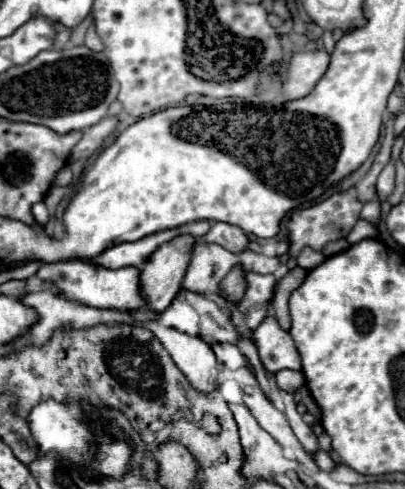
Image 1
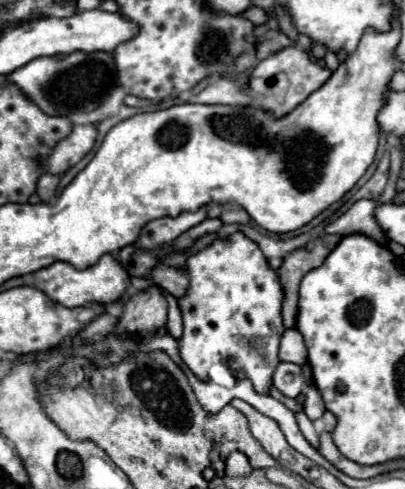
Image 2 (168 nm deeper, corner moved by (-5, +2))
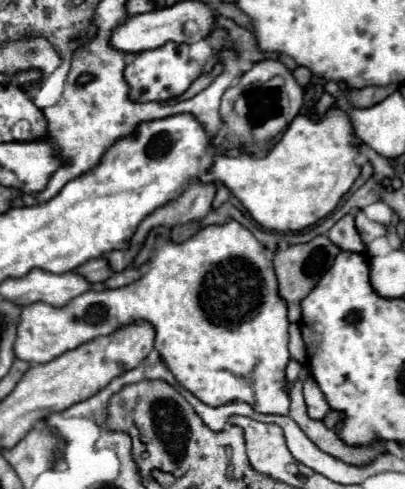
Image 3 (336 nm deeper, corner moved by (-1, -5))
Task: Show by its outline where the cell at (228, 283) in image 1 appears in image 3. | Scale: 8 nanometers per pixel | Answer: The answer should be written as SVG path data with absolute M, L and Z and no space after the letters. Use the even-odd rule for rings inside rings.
M230 220L224 226L206 226L182 244L158 240L152 258L144 266L144 272L146 274L136 284L104 292L90 290L68 302L64 308L52 308L50 304L40 302L24 306L16 322L16 358L28 364L44 364L88 340L94 340L96 336L112 334L132 320L148 320L156 328L154 348L160 352L164 364L170 368L176 380L198 400L208 406L242 400L248 402L256 412L288 416L290 398L284 392L284 368L290 360L288 310L278 294L272 262L264 256L264 246L252 236L252 232L248 232L248 228L236 220Z

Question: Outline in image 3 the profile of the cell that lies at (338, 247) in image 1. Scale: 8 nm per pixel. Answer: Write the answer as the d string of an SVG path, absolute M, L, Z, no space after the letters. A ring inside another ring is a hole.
M316 236L314 240L310 240L306 244L286 246L286 248L280 248L274 252L272 262L274 262L274 270L278 276L278 284L280 284L280 296L288 304L288 320L290 322L300 320L300 300L314 288L314 284L322 278L322 274L332 266L338 252L340 252L340 248L334 242L330 242L328 236Z

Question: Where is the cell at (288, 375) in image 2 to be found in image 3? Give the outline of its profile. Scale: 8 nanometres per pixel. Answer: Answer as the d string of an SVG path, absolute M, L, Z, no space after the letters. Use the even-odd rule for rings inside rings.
M290 360L290 362L288 362L288 366L286 366L286 370L284 370L284 374L286 374L286 392L290 392L292 384L296 382L296 378L298 378L298 374L300 374L300 368L302 368L302 364L296 362L296 360Z

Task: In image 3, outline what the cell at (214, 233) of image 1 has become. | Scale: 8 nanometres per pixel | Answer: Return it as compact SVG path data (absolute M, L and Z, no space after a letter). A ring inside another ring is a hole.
M108 258L90 260L88 264L84 264L84 266L76 268L76 272L78 272L78 274L82 274L82 276L84 276L86 280L90 280L90 282L106 282L106 280L114 274L114 270L112 270L112 266L110 266Z

